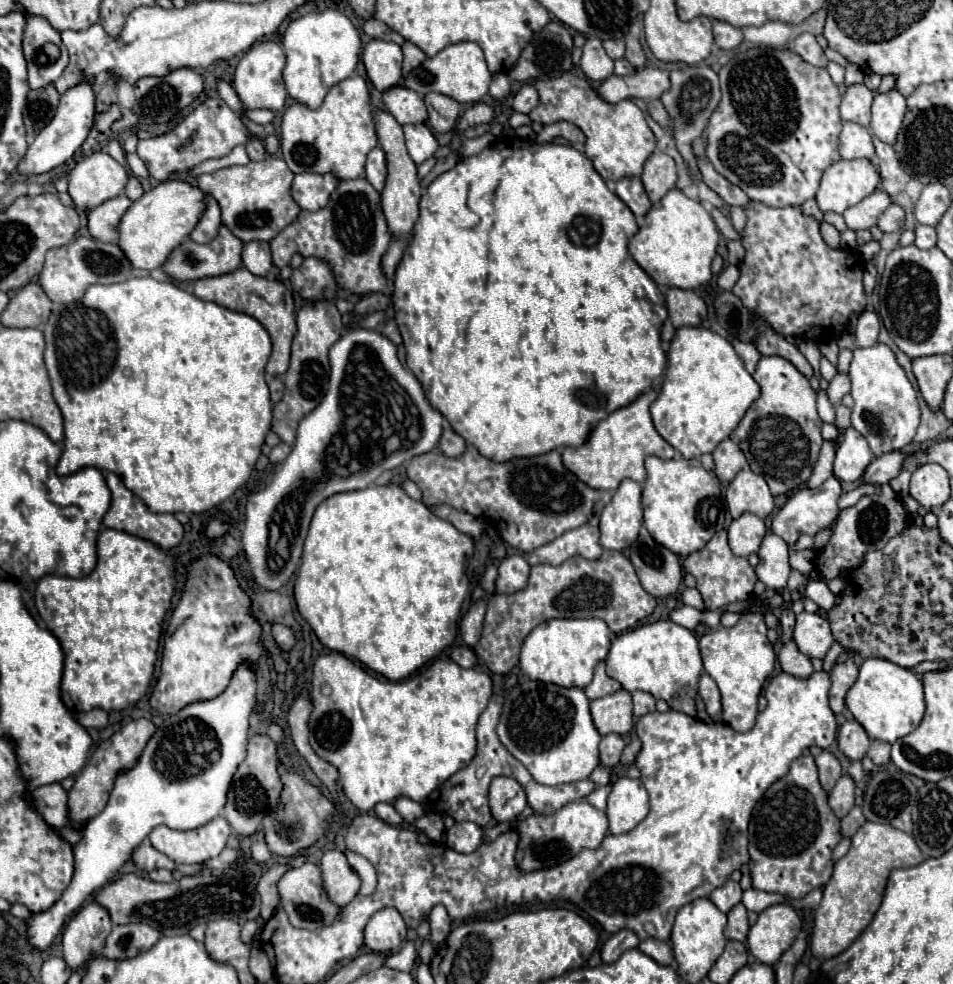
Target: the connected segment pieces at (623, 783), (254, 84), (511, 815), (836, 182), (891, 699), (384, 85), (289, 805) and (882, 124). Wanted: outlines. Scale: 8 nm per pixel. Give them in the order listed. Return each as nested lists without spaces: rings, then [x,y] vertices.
[[[618,778],[608,796],[606,816],[612,834],[624,834],[636,828],[648,814],[648,794],[640,780]]]
[[[270,40],[254,44],[242,56],[242,60],[236,66],[232,86],[246,108],[250,108],[250,110],[252,108],[268,108],[272,112],[278,112],[284,108],[284,104],[286,104],[286,88],[282,82],[284,64],[286,64],[286,56],[284,56],[282,46],[276,42],[270,42]]]
[[[496,776],[490,784],[490,808],[498,822],[514,820],[526,808],[524,788],[510,776]]]
[[[840,160],[824,170],[816,202],[822,212],[832,210],[842,214],[870,196],[880,182],[882,176],[870,160]]]
[[[866,658],[860,664],[860,672],[852,688],[846,692],[846,708],[852,712],[858,724],[864,726],[872,740],[884,740],[894,744],[898,738],[910,734],[924,716],[924,692],[920,678],[892,664],[886,658]]]
[[[370,40],[364,46],[362,62],[366,66],[366,74],[376,90],[388,90],[400,84],[402,70],[402,50],[394,42]]]
[[[280,766],[280,776],[284,782],[282,810],[272,812],[264,818],[264,836],[272,854],[296,856],[300,850],[312,846],[326,832],[328,828],[326,820],[334,812],[334,804],[326,800],[316,786],[308,784],[302,776],[294,774],[292,770],[286,770],[284,766]]]
[[[898,90],[876,94],[872,102],[870,130],[886,144],[896,142],[896,134],[902,128],[906,114],[906,98]]]

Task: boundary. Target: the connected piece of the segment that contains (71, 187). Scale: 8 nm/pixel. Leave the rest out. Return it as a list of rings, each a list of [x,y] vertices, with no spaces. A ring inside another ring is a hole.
[[[94,152],[82,158],[68,174],[68,194],[76,208],[92,210],[104,200],[122,194],[128,182],[124,166],[106,152]]]

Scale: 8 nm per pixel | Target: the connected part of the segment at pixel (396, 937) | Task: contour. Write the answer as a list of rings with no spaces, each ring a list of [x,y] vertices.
[[[396,908],[376,912],[364,930],[364,944],[376,954],[398,952],[406,942],[406,924]]]

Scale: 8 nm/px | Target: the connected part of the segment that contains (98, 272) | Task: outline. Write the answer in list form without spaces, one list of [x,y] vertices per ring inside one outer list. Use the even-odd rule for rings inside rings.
[[[76,238],[72,244],[52,248],[46,254],[44,268],[40,272],[40,286],[52,302],[74,302],[80,300],[88,286],[92,284],[114,284],[124,282],[132,276],[132,266],[128,264],[124,252],[116,244],[104,244],[94,238]]]

